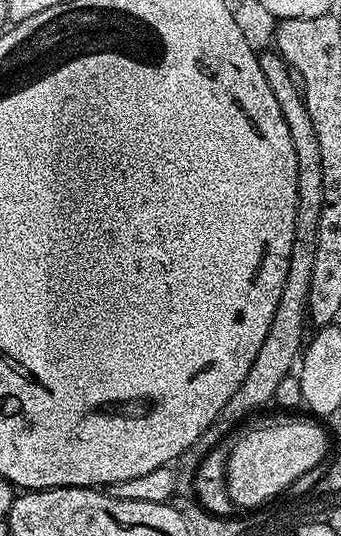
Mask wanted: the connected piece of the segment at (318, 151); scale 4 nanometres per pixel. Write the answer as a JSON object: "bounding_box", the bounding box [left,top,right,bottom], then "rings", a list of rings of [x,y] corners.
{"bounding_box":[175,49,324,497],"rings":[[[269,49],[269,51],[261,50],[259,57],[262,73],[266,77],[266,85],[270,85],[270,93],[274,93],[274,101],[278,101],[278,109],[282,109],[282,117],[290,129],[290,142],[294,144],[294,161],[298,165],[298,197],[294,213],[294,245],[290,249],[290,269],[286,269],[286,285],[282,285],[282,301],[278,301],[278,309],[274,309],[274,321],[270,321],[266,341],[262,341],[262,349],[258,349],[258,357],[254,357],[254,365],[250,365],[250,373],[244,375],[238,393],[234,393],[234,397],[230,397],[227,405],[221,407],[220,415],[212,426],[201,433],[194,446],[184,451],[175,464],[176,495],[180,497],[187,491],[189,494],[193,490],[196,466],[204,460],[207,451],[221,446],[225,442],[224,438],[247,415],[252,415],[259,407],[273,402],[274,389],[278,389],[282,377],[293,374],[306,343],[304,323],[306,327],[310,277],[314,273],[314,253],[318,253],[318,221],[322,221],[324,204],[322,149],[318,145],[318,133],[314,129],[314,121],[310,121],[310,109],[306,109],[304,104],[304,92],[298,86],[288,64],[284,62],[283,55],[275,49]]]}

